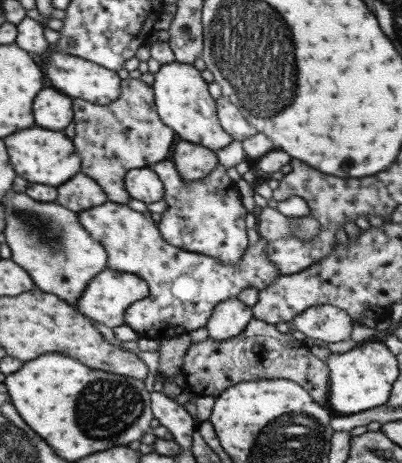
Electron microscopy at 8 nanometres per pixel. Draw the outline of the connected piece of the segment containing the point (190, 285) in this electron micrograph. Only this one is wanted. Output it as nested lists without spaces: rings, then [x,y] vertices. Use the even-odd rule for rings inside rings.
[[[106,202],[81,211],[79,223],[93,240],[103,244],[107,252],[106,269],[135,274],[142,284],[149,287],[149,296],[126,310],[124,323],[140,336],[160,343],[206,327],[209,316],[219,303],[237,298],[245,288],[261,291],[280,276],[266,252],[268,242],[264,238],[249,244],[237,265],[227,265],[211,256],[191,253],[165,243],[149,210],[133,211],[128,205]]]

